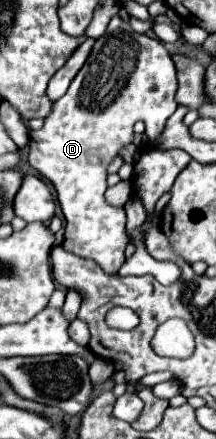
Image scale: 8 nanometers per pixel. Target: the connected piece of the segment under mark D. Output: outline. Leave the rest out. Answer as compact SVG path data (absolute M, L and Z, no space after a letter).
M114 16L106 32L100 38L96 38L88 60L84 62L84 66L72 80L68 92L60 100L54 102L52 112L44 120L44 126L30 134L28 162L34 170L38 170L44 178L52 182L62 214L66 218L62 246L76 256L92 258L108 274L116 274L120 266L124 264L126 260L124 250L128 244L128 234L124 228L126 224L124 210L114 208L106 204L104 200L106 166L116 158L122 146L130 144L134 122L138 120L146 122L148 140L158 138L158 134L164 130L166 120L178 108L174 100L176 86L178 84L176 84L176 74L174 74L174 62L170 58L168 48L156 38L148 38L146 34L134 32L128 22L124 22L120 16Z

